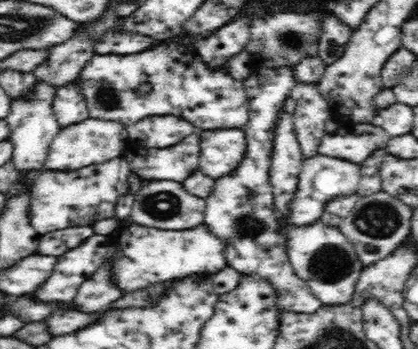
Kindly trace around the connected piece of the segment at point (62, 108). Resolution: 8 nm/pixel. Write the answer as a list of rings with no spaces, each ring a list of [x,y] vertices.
[[[76,81],[57,87],[52,110],[61,129],[90,118],[86,98]]]

